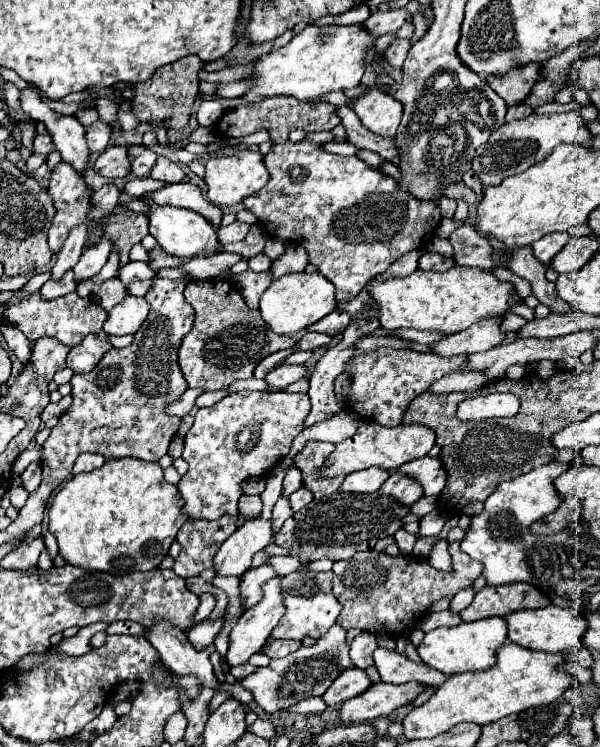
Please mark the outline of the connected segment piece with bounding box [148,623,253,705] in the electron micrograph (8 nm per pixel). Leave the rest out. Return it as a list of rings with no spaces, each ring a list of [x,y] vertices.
[[[170,623],[154,625],[154,627],[150,627],[148,631],[150,631],[148,641],[150,641],[150,643],[154,645],[154,649],[160,653],[160,659],[164,661],[164,665],[168,665],[174,673],[178,673],[178,675],[196,675],[196,677],[200,679],[200,685],[202,685],[202,687],[222,689],[222,691],[226,691],[232,699],[236,699],[236,701],[240,701],[244,705],[248,705],[253,700],[252,693],[244,689],[244,687],[240,687],[240,683],[238,683],[238,685],[230,685],[230,683],[226,683],[226,681],[222,683],[222,681],[216,677],[216,673],[212,671],[212,663],[210,663],[210,659],[208,659],[210,649],[206,649],[206,651],[196,651],[192,645],[188,645],[184,631],[172,627]]]

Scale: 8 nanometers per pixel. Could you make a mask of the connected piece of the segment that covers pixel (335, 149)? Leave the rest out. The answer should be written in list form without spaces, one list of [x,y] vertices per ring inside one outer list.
[[[322,143],[320,147],[328,153],[338,153],[338,155],[354,155],[358,151],[352,143]]]

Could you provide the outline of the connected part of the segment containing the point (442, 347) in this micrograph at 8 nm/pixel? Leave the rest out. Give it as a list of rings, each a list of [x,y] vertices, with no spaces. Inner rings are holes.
[[[482,319],[468,331],[446,335],[444,339],[430,343],[428,347],[432,349],[432,353],[440,357],[456,357],[456,355],[470,355],[476,351],[488,351],[506,337],[500,331],[500,323],[502,319]]]

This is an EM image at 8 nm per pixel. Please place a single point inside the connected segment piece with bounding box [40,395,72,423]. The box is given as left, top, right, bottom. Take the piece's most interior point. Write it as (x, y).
(52, 409)

